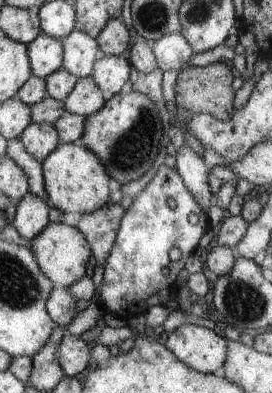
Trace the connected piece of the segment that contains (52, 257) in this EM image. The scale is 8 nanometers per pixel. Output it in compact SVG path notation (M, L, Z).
M48 223L46 228L31 240L34 258L48 280L54 287L68 288L78 282L82 276L86 275L86 264L92 258L92 250L86 242L86 238L80 234L80 230L74 226Z

